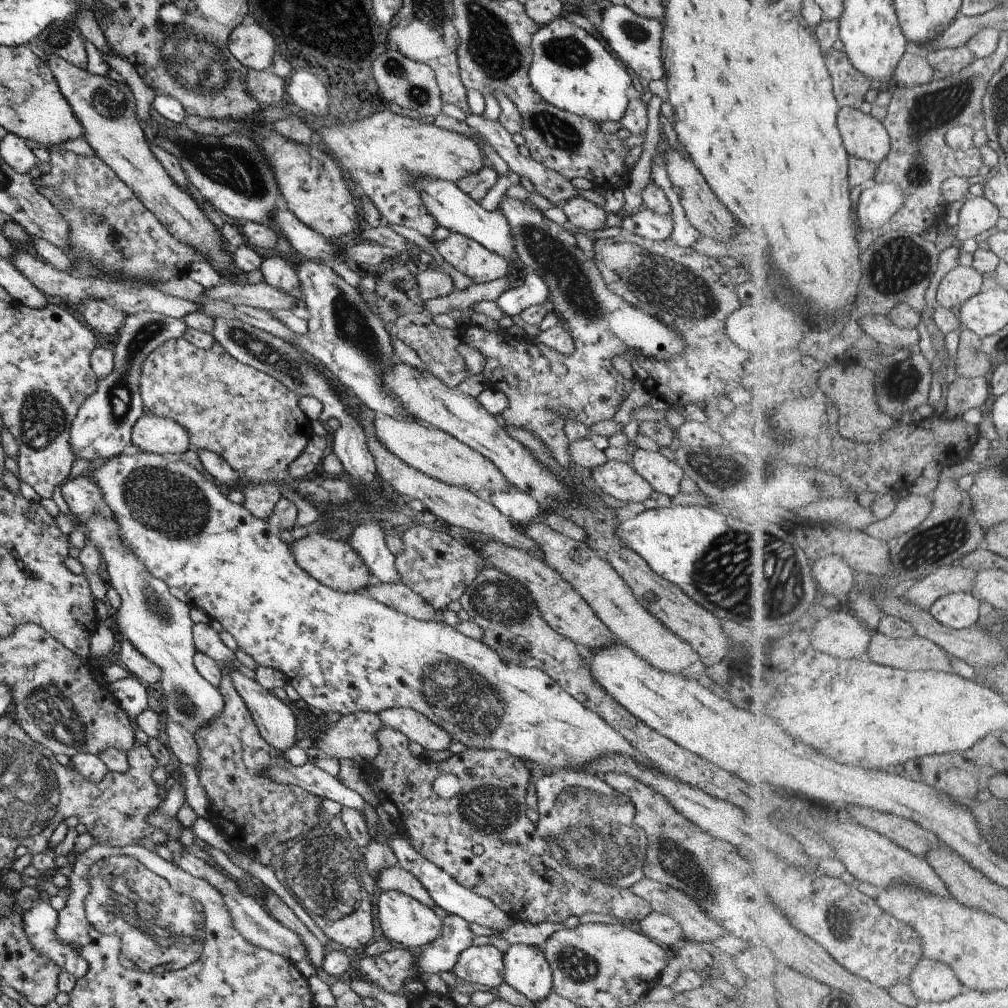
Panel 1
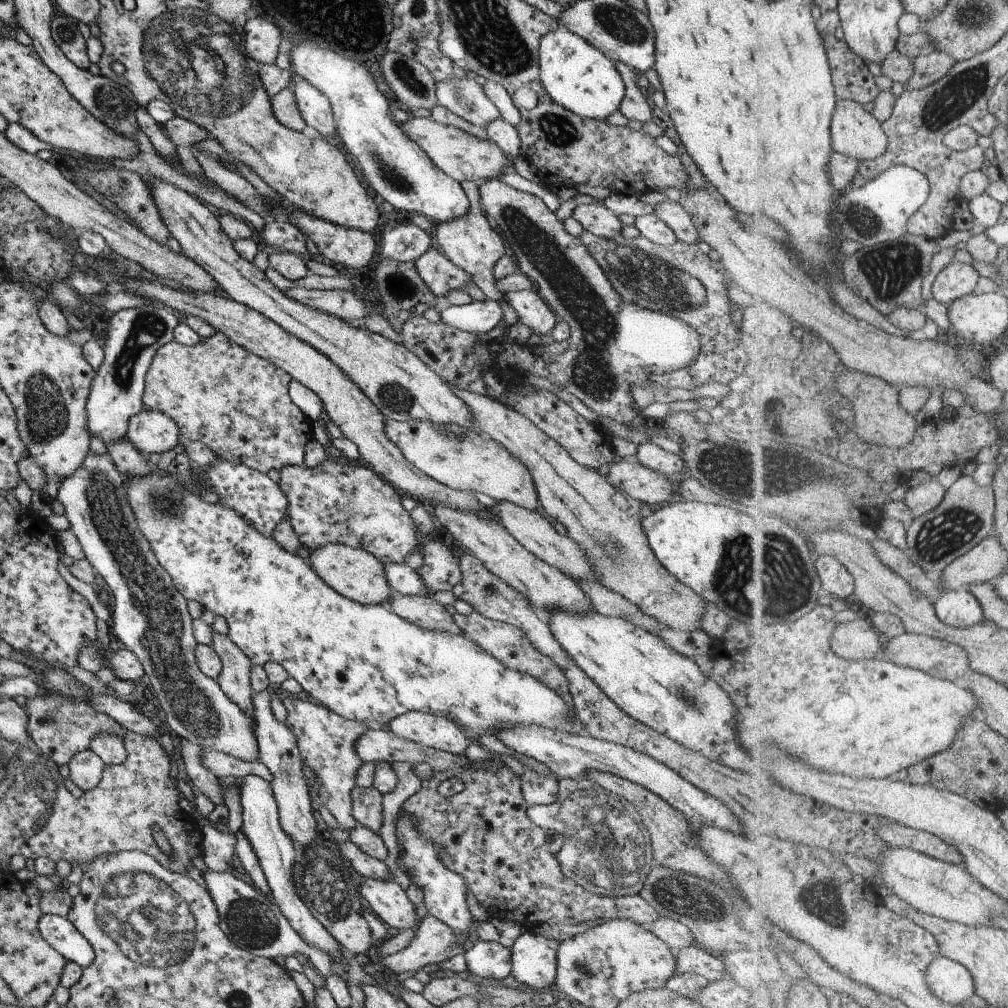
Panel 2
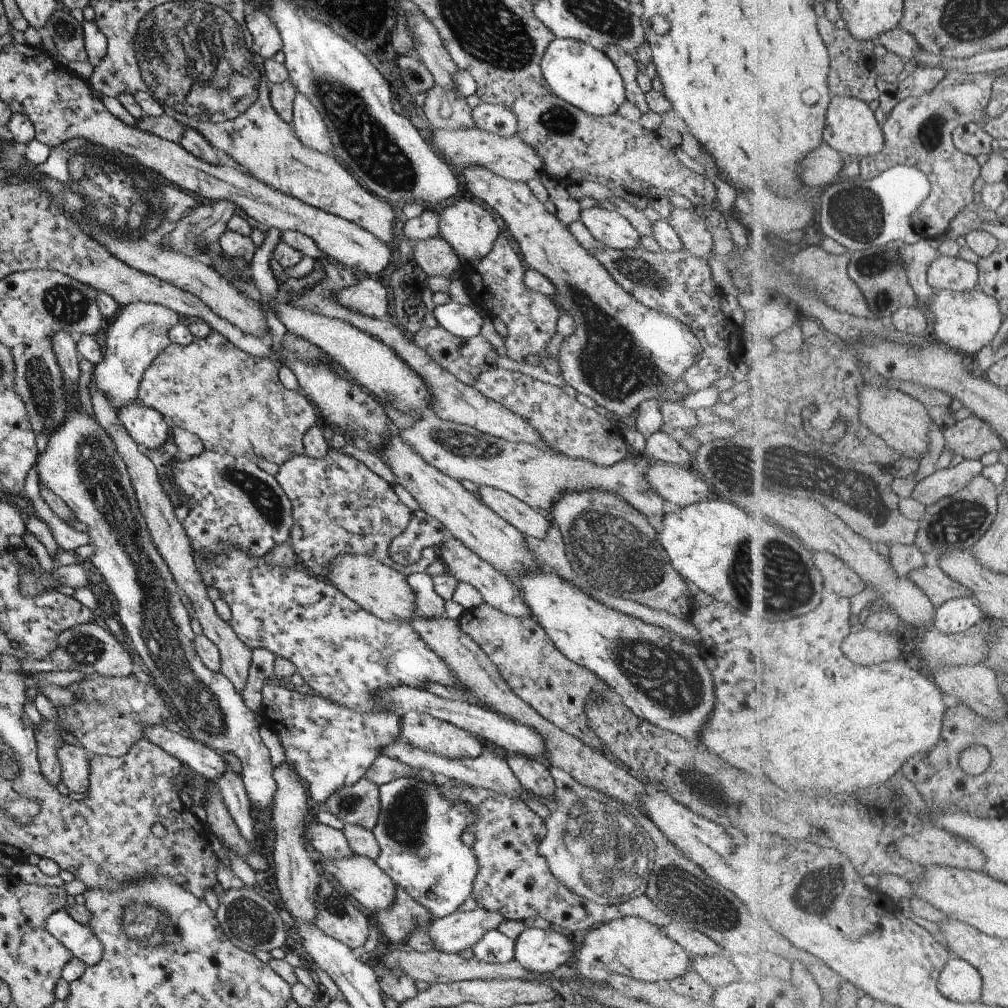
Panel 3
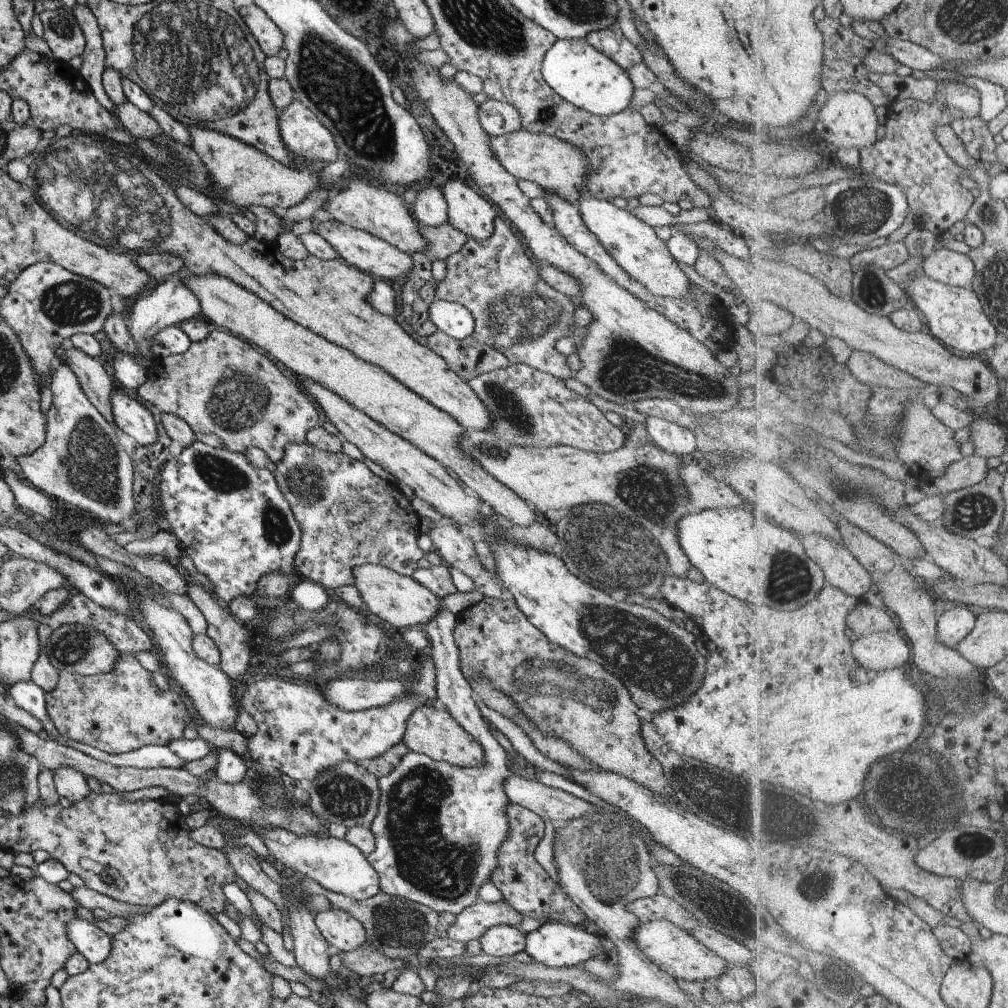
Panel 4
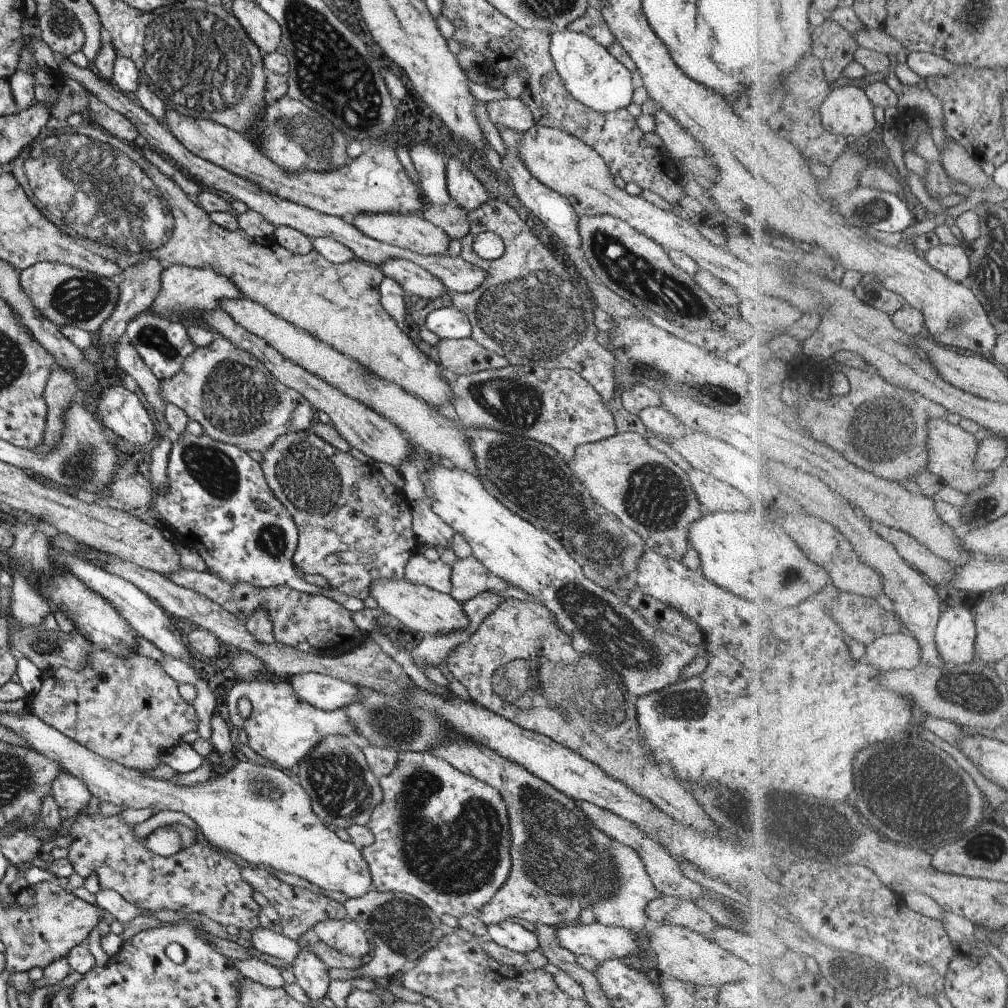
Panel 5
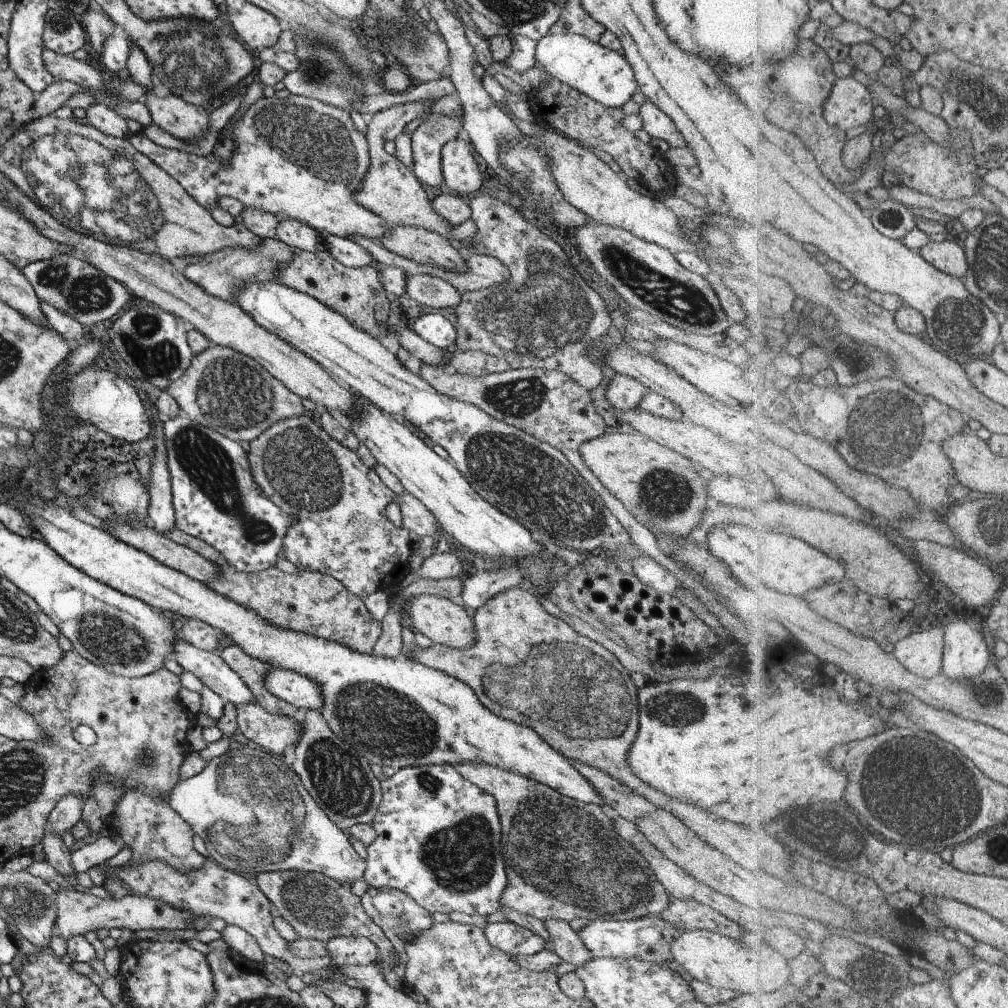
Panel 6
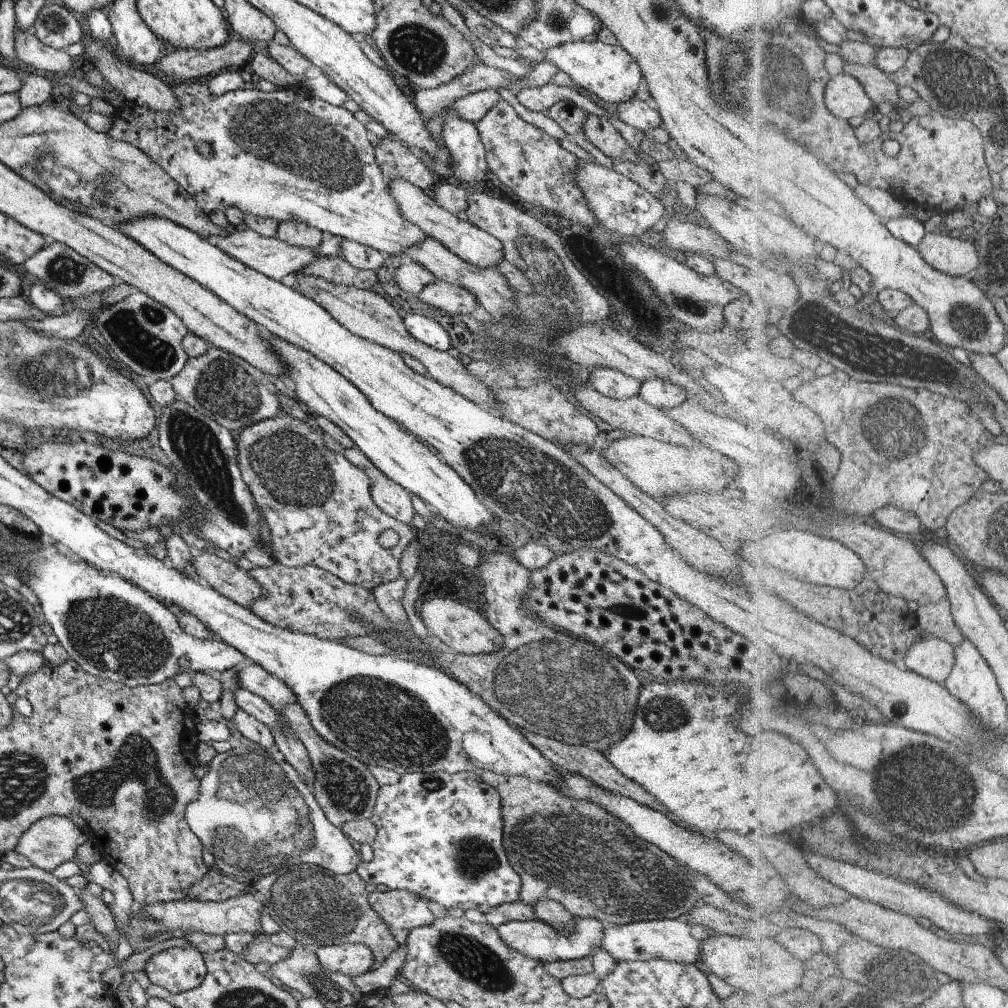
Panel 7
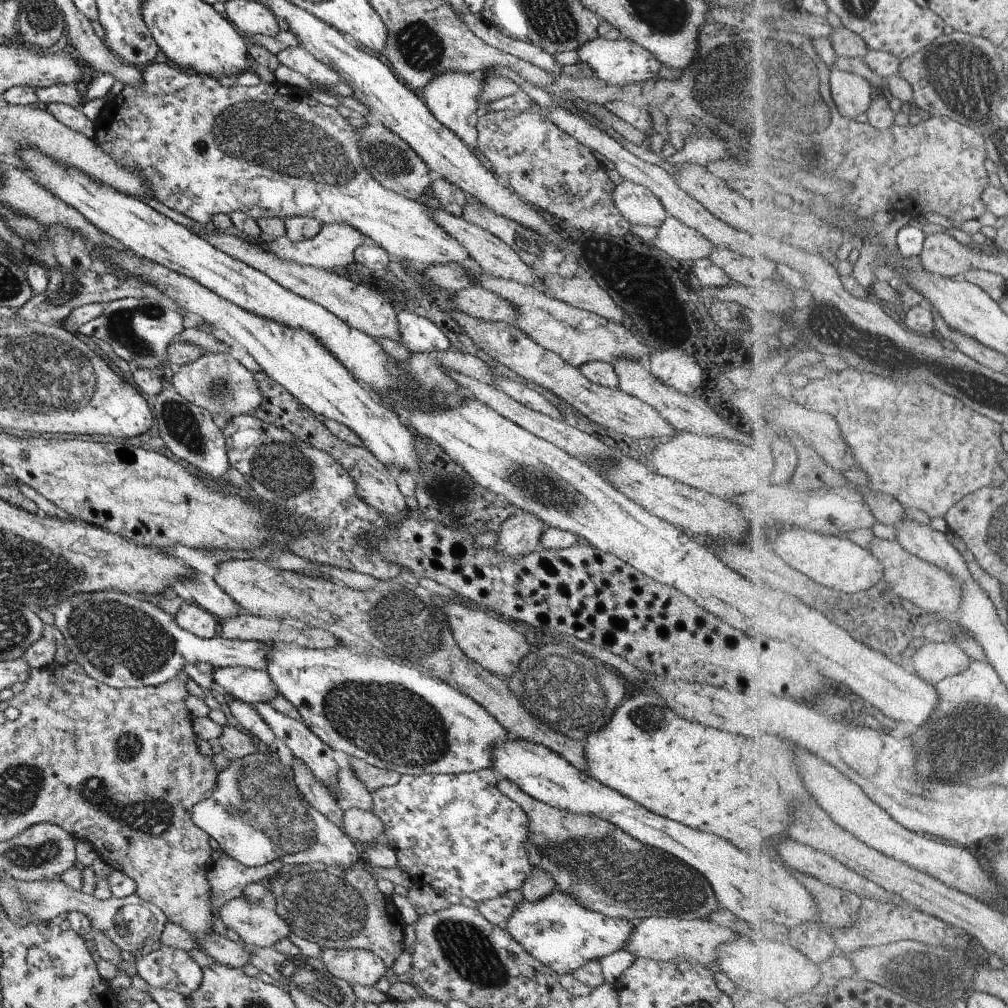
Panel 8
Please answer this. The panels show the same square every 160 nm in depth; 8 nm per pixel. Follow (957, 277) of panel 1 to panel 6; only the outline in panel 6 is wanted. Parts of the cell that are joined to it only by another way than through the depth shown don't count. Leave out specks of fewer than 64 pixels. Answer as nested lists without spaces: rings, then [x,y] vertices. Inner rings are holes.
[[[949,236],[943,241],[925,244],[919,249],[919,252],[929,264],[949,275],[964,280],[969,273],[965,247],[959,246]]]

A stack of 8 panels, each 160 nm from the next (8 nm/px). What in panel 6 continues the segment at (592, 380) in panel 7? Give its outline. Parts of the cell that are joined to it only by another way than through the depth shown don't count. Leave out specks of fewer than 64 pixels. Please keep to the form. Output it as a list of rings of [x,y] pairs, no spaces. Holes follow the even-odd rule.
[[[615,373],[605,388],[605,398],[617,411],[627,412],[638,407],[648,392],[637,380]]]

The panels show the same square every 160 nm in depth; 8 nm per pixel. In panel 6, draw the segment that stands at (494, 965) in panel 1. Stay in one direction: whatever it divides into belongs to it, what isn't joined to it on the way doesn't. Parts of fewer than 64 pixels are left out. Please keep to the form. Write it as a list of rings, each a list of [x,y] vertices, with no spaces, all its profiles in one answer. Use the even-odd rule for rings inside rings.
[[[509,921],[486,924],[482,932],[493,948],[510,957],[516,954],[531,956],[545,949],[545,942],[539,936]]]

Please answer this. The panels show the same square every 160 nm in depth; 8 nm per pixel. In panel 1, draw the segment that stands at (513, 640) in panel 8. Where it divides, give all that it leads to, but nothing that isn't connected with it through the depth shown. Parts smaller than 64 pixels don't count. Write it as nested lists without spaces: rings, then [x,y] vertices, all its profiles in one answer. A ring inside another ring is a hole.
[[[308,536],[289,545],[295,564],[304,570],[313,580],[320,582],[328,589],[340,593],[365,592],[367,584],[373,581],[365,563],[356,550],[347,541],[336,541],[327,536],[309,538]]]

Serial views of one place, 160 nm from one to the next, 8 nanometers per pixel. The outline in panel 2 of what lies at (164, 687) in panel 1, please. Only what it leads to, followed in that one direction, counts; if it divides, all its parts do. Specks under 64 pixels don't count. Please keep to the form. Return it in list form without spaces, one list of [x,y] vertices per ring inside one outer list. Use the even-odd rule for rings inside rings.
[[[87,452],[85,460],[81,462],[81,466],[67,478],[63,478],[59,484],[57,484],[57,496],[56,500],[61,503],[64,510],[64,516],[69,521],[68,529],[75,534],[75,538],[81,545],[81,551],[83,552],[84,558],[87,560],[87,563],[93,568],[95,574],[100,576],[102,582],[104,582],[111,591],[110,594],[113,595],[113,610],[111,610],[111,630],[115,635],[116,641],[118,644],[121,644],[123,647],[126,647],[136,658],[139,660],[141,667],[143,668],[143,673],[145,678],[149,680],[149,689],[157,697],[157,702],[159,702],[159,707],[163,710],[163,716],[165,716],[165,722],[171,731],[173,731],[177,737],[183,738],[184,740],[189,740],[193,744],[197,744],[205,752],[221,752],[227,754],[228,756],[233,756],[238,760],[243,760],[244,762],[253,762],[257,760],[257,742],[255,742],[255,734],[253,734],[254,720],[251,720],[249,716],[245,716],[231,700],[228,700],[225,697],[225,694],[221,692],[219,686],[215,679],[208,678],[200,673],[199,668],[195,664],[194,658],[194,648],[196,642],[193,639],[192,634],[192,619],[189,616],[186,608],[186,600],[181,597],[181,594],[173,588],[173,584],[167,575],[167,572],[159,566],[153,552],[150,550],[147,540],[143,538],[143,534],[139,532],[137,528],[137,522],[129,504],[127,504],[127,496],[125,496],[125,490],[123,490],[123,484],[121,484],[121,475],[116,470],[116,467],[110,460],[108,453],[105,454],[93,454],[93,452]]]

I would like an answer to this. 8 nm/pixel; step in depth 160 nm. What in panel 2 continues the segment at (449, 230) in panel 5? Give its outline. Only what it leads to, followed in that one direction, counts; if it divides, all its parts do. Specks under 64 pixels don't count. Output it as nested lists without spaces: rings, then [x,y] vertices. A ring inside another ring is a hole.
[[[432,247],[414,261],[414,268],[435,297],[443,297],[447,292],[472,283],[471,278],[461,268],[451,264],[441,252]]]

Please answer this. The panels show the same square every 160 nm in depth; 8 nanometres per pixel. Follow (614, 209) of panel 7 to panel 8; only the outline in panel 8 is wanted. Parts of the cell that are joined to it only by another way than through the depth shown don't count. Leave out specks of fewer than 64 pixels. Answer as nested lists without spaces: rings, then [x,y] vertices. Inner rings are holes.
[[[624,180],[614,186],[612,199],[621,216],[630,225],[643,224],[658,227],[667,214],[659,199],[644,186]]]

